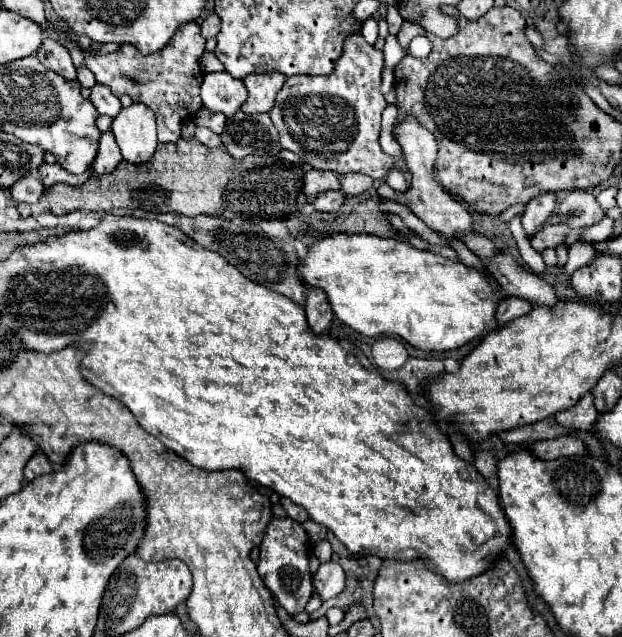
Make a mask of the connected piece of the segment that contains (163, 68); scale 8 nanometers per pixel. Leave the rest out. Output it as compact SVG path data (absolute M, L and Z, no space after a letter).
M186 23L174 33L170 43L152 55L142 55L136 47L120 45L116 53L96 53L92 47L82 49L84 65L96 75L96 81L110 87L110 91L120 95L130 95L134 103L148 105L158 123L158 141L160 143L174 143L180 139L182 123L192 117L200 107L200 85L202 85L202 69L200 57L204 53L206 39L200 35L198 23Z

